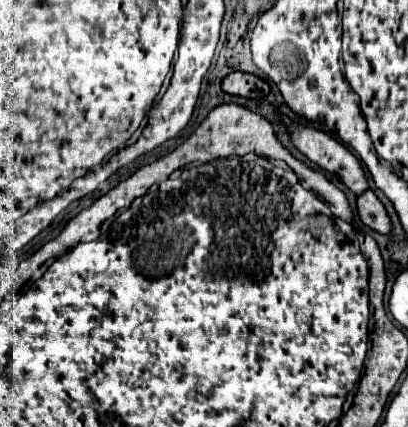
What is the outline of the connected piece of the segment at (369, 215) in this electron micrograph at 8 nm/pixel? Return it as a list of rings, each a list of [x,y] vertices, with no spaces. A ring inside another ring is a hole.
[[[365,191],[357,197],[357,211],[361,221],[377,233],[391,233],[391,219],[383,207],[383,203],[375,197],[373,191]]]

